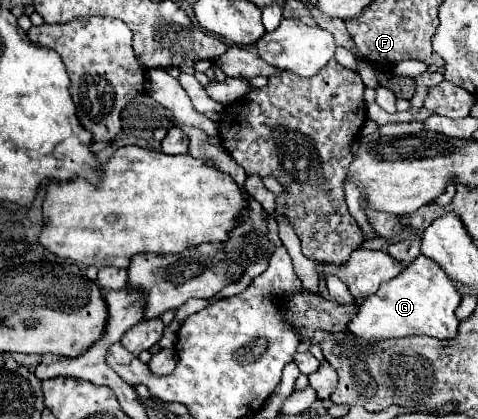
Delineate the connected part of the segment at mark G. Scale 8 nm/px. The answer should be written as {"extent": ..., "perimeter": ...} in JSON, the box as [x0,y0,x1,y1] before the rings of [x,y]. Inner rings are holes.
{"extent":[349,256,461,340],"perimeter":[[[419,256],[409,264],[409,268],[403,270],[401,276],[385,282],[379,286],[379,290],[365,298],[365,302],[359,306],[357,316],[351,320],[349,330],[363,340],[383,340],[383,338],[403,338],[403,336],[413,336],[413,334],[425,334],[433,336],[439,340],[453,338],[457,334],[459,320],[455,316],[457,306],[461,304],[461,292],[435,264],[435,260],[427,256]]]}

